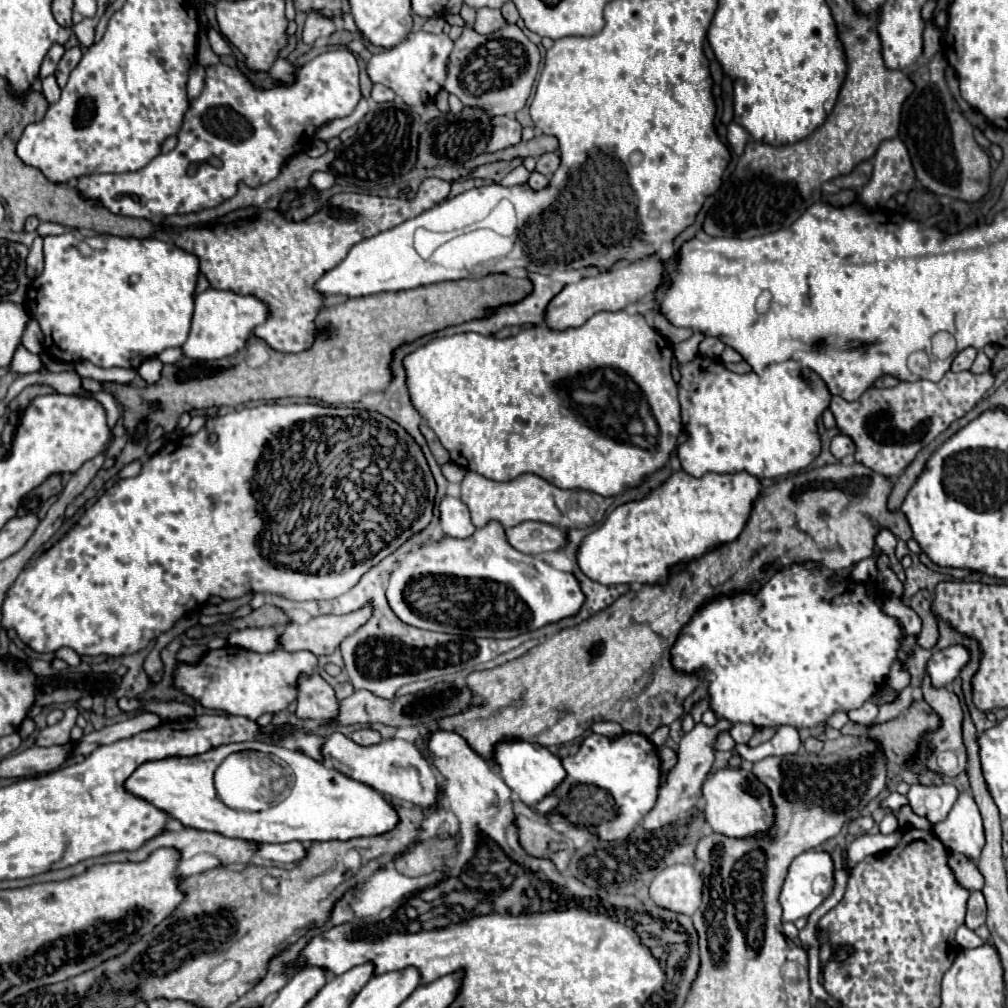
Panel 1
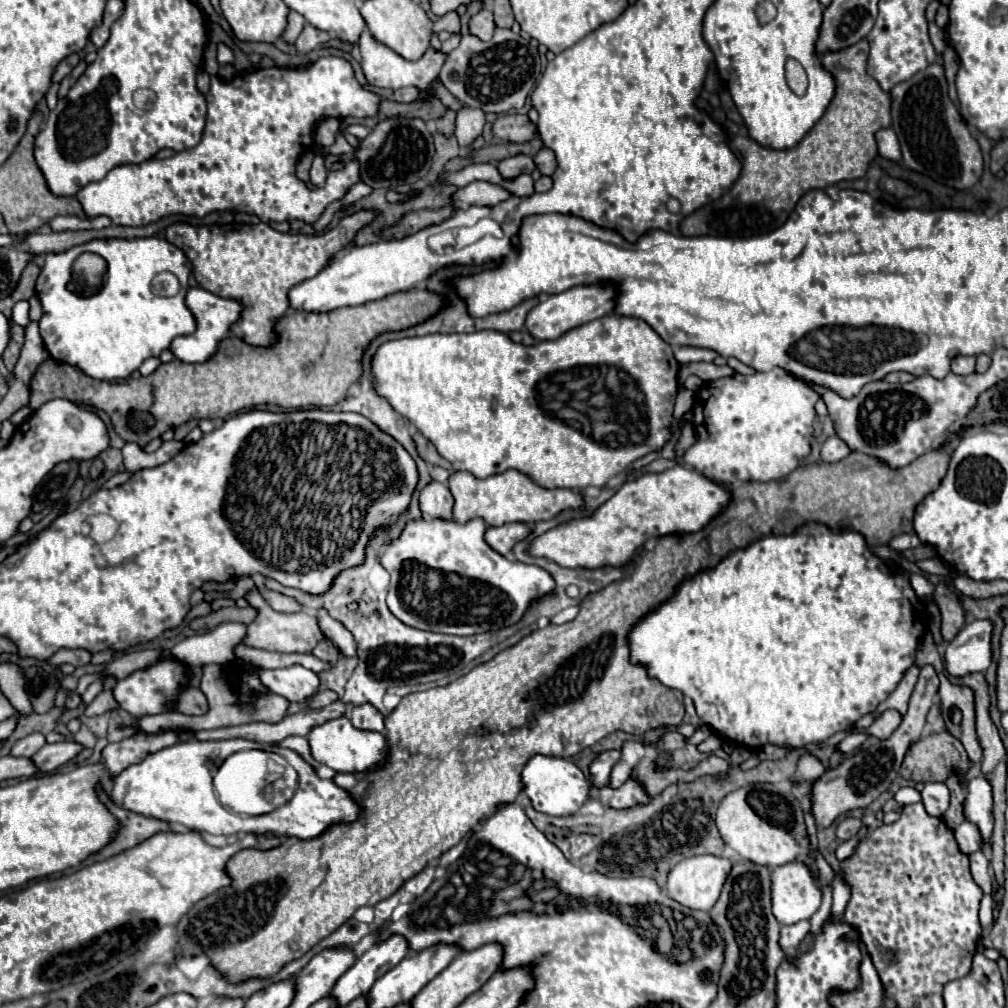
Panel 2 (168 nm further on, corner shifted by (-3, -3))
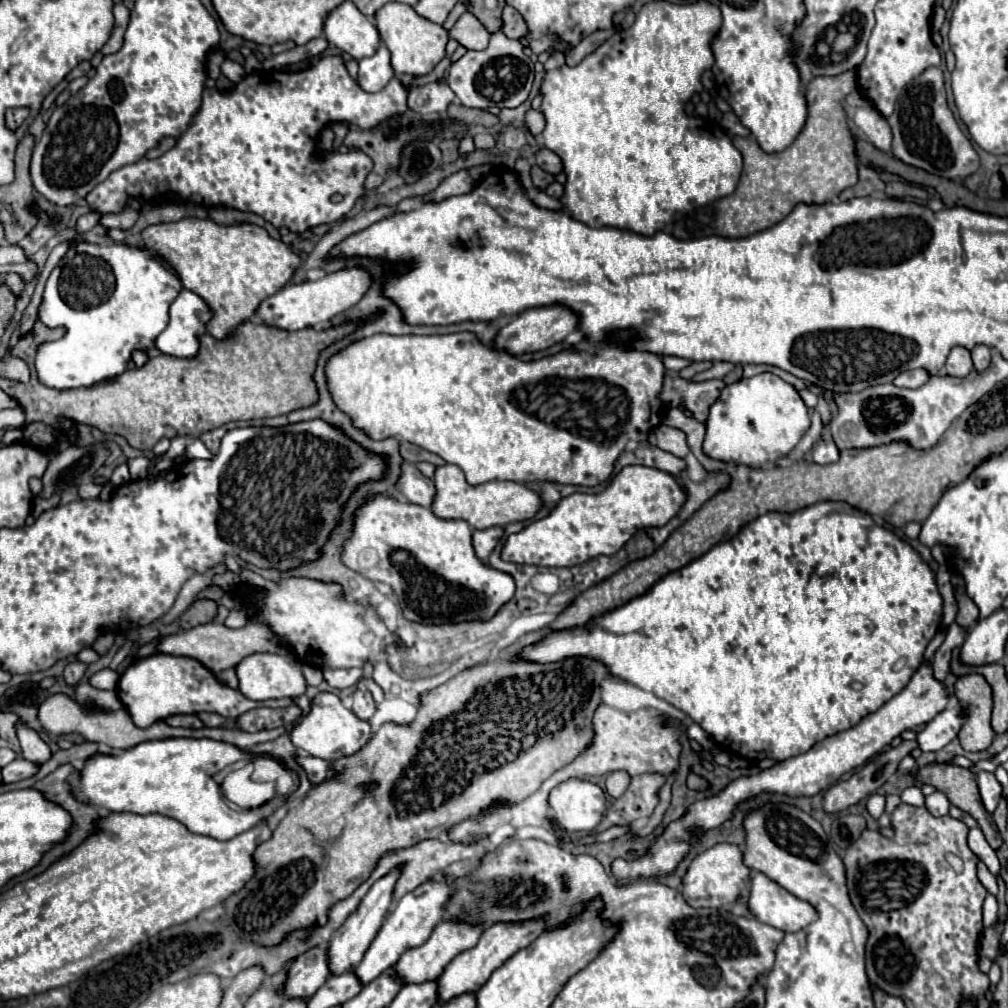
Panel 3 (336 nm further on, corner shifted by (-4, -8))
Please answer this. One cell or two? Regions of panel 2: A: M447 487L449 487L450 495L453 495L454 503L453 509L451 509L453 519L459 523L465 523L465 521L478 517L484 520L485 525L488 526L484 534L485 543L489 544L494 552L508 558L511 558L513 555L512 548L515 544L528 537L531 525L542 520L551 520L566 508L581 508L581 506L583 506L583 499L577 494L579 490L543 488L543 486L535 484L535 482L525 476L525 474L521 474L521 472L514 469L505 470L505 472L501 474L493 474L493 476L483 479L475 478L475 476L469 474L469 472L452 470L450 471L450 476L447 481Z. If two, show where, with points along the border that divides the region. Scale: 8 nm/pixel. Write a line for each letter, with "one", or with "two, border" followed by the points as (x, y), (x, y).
A: two, border (529, 526), (521, 521), (513, 521), (488, 527)

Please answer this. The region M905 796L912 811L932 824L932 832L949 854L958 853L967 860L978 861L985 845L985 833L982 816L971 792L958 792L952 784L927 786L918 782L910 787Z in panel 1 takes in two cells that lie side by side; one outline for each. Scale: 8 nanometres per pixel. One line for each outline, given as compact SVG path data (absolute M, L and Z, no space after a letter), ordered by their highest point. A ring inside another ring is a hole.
M918 782L910 787L905 796L912 811L918 817L925 817L933 826L948 817L959 792L952 784L927 786Z
M959 792L959 797L944 821L931 828L949 854L958 853L977 862L985 845L982 816L971 792Z

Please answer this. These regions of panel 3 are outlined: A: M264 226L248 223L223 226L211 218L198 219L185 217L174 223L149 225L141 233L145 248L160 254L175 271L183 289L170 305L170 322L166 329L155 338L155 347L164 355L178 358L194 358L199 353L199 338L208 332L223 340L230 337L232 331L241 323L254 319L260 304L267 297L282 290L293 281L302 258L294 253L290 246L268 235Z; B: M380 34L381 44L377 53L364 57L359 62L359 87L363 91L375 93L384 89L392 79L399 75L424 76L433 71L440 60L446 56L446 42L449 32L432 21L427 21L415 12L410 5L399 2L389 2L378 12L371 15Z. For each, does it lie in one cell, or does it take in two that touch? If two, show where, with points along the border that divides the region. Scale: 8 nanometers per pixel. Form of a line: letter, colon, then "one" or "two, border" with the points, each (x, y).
A: two, border (183, 288), (185, 287), (195, 292), (213, 312), (206, 326), (207, 331)
B: two, border (381, 44), (389, 51), (390, 64), (397, 76)

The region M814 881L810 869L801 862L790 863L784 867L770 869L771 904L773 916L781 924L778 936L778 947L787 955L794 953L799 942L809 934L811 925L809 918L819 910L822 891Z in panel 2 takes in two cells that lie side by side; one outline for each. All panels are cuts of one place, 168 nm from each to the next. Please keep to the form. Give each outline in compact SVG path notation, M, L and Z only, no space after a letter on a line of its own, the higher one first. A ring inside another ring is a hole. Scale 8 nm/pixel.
M801 862L770 869L773 916L781 925L810 920L819 910L822 891L810 869Z
M802 920L793 925L781 925L778 936L778 947L787 955L794 953L799 942L809 934L811 925L809 920Z

